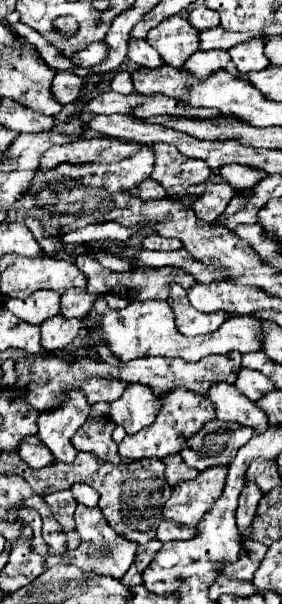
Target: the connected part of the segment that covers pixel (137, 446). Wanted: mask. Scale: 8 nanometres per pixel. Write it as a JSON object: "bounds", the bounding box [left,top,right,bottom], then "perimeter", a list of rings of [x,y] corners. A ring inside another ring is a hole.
{"bounds":[118,388,216,460],"perimeter":[[[178,388],[174,392],[168,392],[162,396],[164,406],[160,408],[154,424],[146,426],[142,432],[134,434],[134,436],[126,436],[122,440],[122,444],[118,444],[118,452],[122,458],[132,458],[132,460],[142,460],[142,458],[164,458],[170,454],[178,454],[186,448],[186,440],[190,436],[194,436],[196,432],[202,430],[202,426],[210,420],[216,418],[214,412],[214,404],[186,388]]]}

